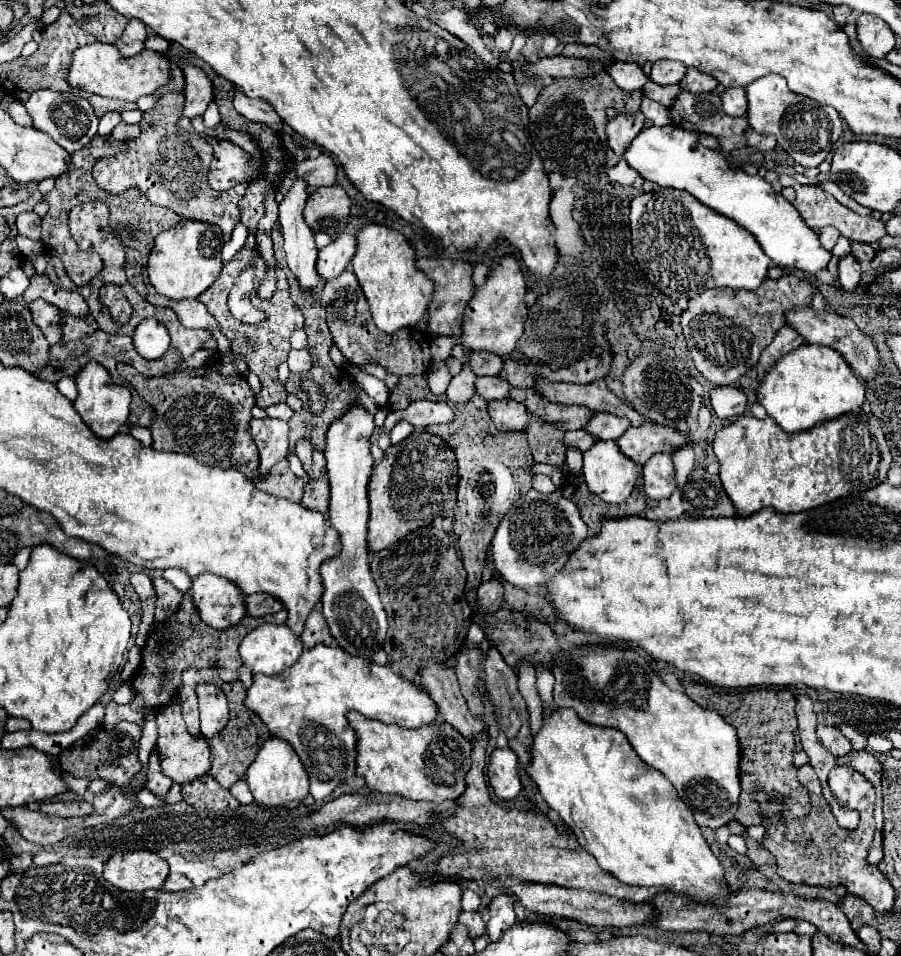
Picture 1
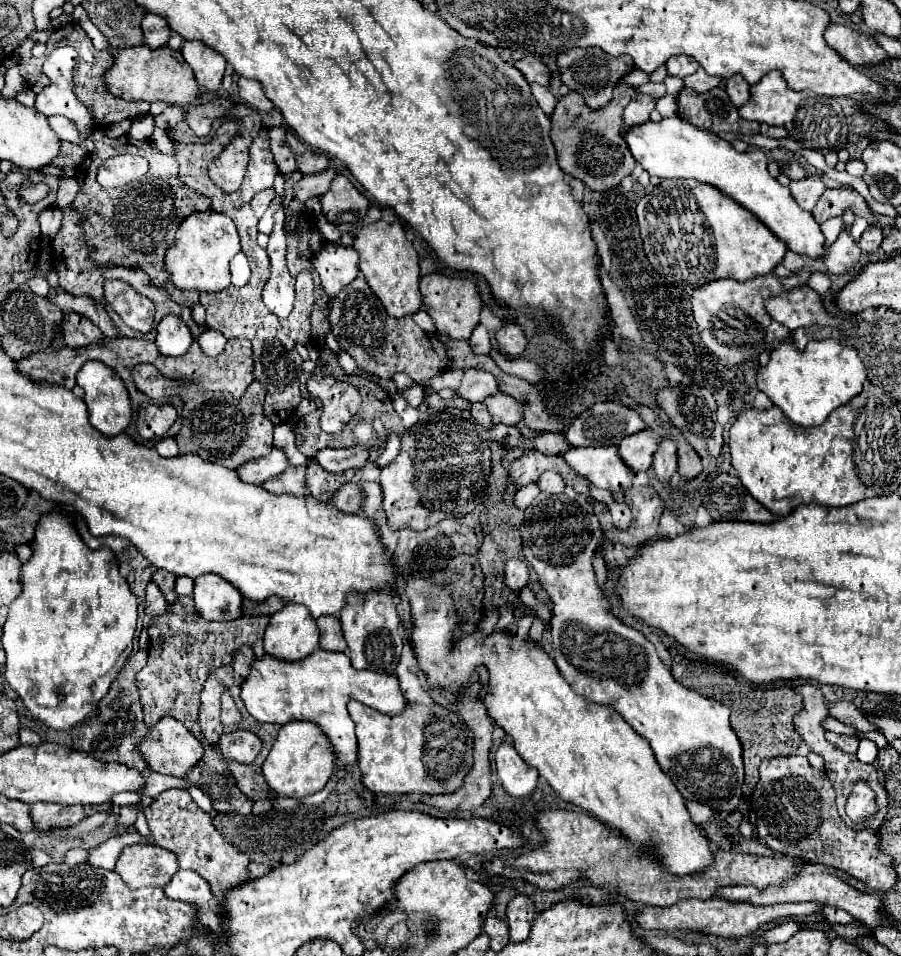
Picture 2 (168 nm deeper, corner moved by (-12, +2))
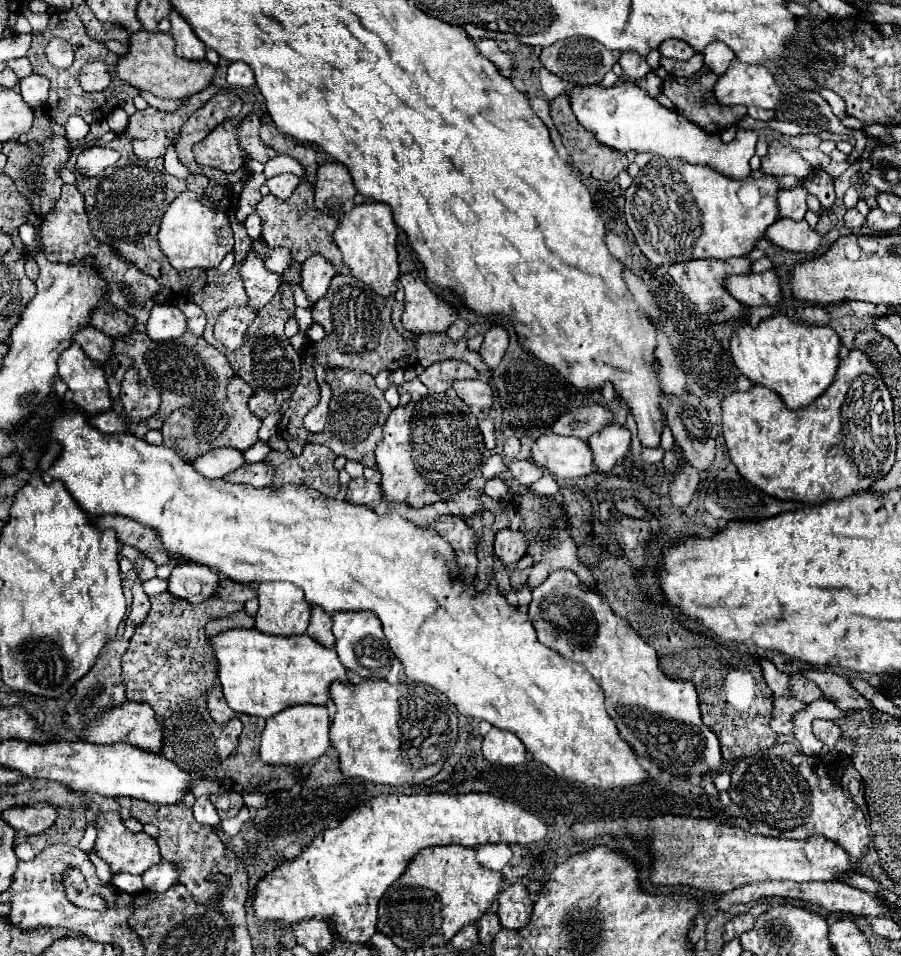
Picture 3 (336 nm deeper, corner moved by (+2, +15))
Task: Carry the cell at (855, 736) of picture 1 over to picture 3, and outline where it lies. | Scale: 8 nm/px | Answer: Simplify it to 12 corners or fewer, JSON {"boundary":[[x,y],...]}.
{"boundary":[[776,698],[770,726],[792,734],[792,716],[802,710],[794,698]]}

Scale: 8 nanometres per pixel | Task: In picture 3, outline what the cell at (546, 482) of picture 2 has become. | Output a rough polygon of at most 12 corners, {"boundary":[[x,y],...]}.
{"boundary":[[512,460],[508,470],[520,486],[534,484],[542,470],[528,460]]}

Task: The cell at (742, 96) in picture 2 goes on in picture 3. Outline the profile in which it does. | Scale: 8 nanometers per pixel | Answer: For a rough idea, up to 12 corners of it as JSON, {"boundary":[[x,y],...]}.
{"boundary":[[712,42],[704,48],[706,68],[722,76],[734,58],[726,44]]}

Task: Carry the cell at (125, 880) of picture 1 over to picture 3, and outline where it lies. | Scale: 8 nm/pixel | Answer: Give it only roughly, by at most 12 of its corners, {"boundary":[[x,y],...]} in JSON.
{"boundary":[[98,814],[94,852],[114,874],[144,874],[162,860],[158,842]]}

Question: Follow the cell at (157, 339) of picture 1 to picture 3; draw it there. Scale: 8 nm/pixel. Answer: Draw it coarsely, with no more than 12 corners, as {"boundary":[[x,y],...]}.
{"boundary":[[174,304],[150,310],[146,332],[154,342],[180,338],[186,316]]}

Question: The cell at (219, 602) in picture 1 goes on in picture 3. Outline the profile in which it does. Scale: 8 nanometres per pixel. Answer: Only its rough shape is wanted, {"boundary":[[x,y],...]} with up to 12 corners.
{"boundary":[[194,562],[172,568],[168,592],[190,604],[214,596],[218,574]]}

